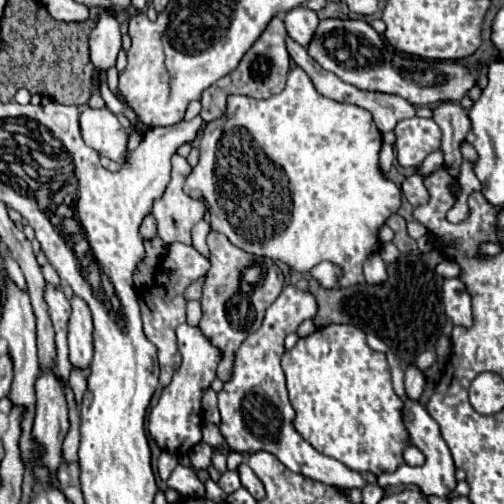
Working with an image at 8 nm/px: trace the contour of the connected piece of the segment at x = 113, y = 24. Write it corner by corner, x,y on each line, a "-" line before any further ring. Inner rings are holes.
102,10
96,28
90,34
90,58
96,72
116,64
116,54
122,48
120,24
112,10

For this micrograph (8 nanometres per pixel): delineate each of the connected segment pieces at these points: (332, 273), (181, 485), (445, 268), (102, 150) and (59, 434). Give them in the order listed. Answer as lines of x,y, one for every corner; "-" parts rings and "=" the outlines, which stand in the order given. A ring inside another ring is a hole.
320,262
310,270
310,276
318,280
322,288
334,288
336,278
340,278
340,270
336,270
336,266
332,266
330,262
=
178,463
174,468
172,476
166,482
168,488
178,490
186,498
202,498
204,496
204,484
198,480
196,472
192,468
=
444,260
444,262
440,262
436,270
438,270
438,274
444,276
444,278
454,278
454,276
460,274
460,266
458,266
458,262
452,262
452,260
=
86,104
80,112
80,130
82,140
100,156
118,162
126,158
128,136
116,114
112,114
108,108
90,108
=
50,368
40,370
38,380
34,384
34,390
36,390
36,418
34,418
32,434
36,434
36,442
40,442
40,446
44,446
44,462
48,462
48,466
52,466
52,482
56,482
56,486
58,486
56,468
60,466
62,442
64,442
64,436
70,428
68,404
66,404
66,396
64,396
64,390
62,390
60,382

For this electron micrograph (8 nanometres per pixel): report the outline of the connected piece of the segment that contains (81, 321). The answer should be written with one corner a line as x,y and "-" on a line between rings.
72,298
72,314
68,320
68,350
74,368
88,368
92,362
92,316
80,298

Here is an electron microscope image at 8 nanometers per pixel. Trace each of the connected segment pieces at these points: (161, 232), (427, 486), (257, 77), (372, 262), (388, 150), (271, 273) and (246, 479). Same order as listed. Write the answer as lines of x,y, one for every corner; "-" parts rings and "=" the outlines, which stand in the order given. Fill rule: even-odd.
172,156
172,180
160,200
154,202
152,216
158,224
158,236
166,242
182,242
190,244
190,232
196,222
200,222
206,214
206,206
200,200
184,194
182,186
186,176
192,172
192,166
182,156
=
406,398
402,412
404,412
404,424
406,424
406,428
410,432
412,444
426,454
426,464
424,466
402,464
392,474
390,472
382,472
380,476
376,476
376,480
378,480
378,484
382,488
400,486
400,484
416,484
424,494
432,494
432,496
444,498
456,486
456,480
454,480
454,460
452,460
452,454
450,454
450,450
448,450
448,446
446,446
446,442
444,442
444,438
440,434
440,428
436,424
436,420
428,414
428,410
418,400
=
274,16
270,20
270,24
266,26
266,30
262,32
262,36
244,54
244,58
240,60
238,68
234,72
230,72
228,76
220,78
208,90
204,90
202,100
200,100
202,102
200,116
202,116
204,122
212,122
212,120
218,120
218,118
224,116
224,112
226,112
226,98
230,94
244,94
244,96
262,100
262,98
278,94
286,86
286,76
288,76
288,68
290,68
290,56
286,52
284,38
286,38
284,22
282,22
282,18
=
374,254
372,258
368,258
368,262
364,264
364,276
366,276
366,282
372,286
382,286
386,282
388,272
380,254
=
382,144
382,150
380,150
380,168
384,170
384,172
388,172
390,170
390,166
392,166
392,160
394,160
394,150
392,150
392,144
=
212,230
208,234
208,248
210,270
206,272
206,280
202,286
200,304
204,314
198,328
216,348
224,352
224,358
218,364
218,378
226,382
232,374
232,354
248,334
260,328
264,310
278,298
284,288
284,276
270,258
248,256
248,252
232,246
220,232
=
242,462
242,464
238,466
238,474
240,474
242,486
244,486
256,500
264,498
264,486
260,486
260,480
256,478
256,474
252,472
252,468
250,468
246,462

